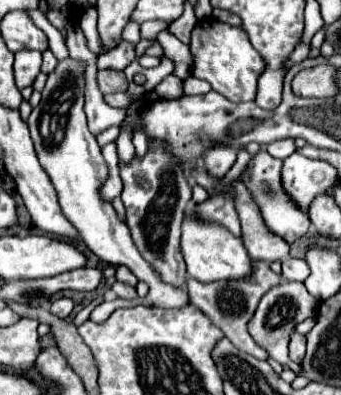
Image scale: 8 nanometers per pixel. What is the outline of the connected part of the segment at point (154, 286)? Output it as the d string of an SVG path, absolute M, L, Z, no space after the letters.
M64 59L58 63L56 71L48 75L46 87L42 91L42 101L28 119L28 129L40 159L42 169L46 169L64 217L76 227L80 239L88 245L88 249L98 255L102 261L110 265L126 265L140 279L146 281L150 291L144 298L136 297L125 301L120 298L109 299L97 306L90 315L90 320L102 323L118 308L146 305L146 307L182 307L188 303L188 291L184 287L174 287L162 283L158 273L150 263L146 263L132 243L130 231L126 223L116 215L112 203L106 203L98 195L98 187L106 181L108 167L96 143L96 137L90 133L86 115L84 115L84 65L76 59Z

